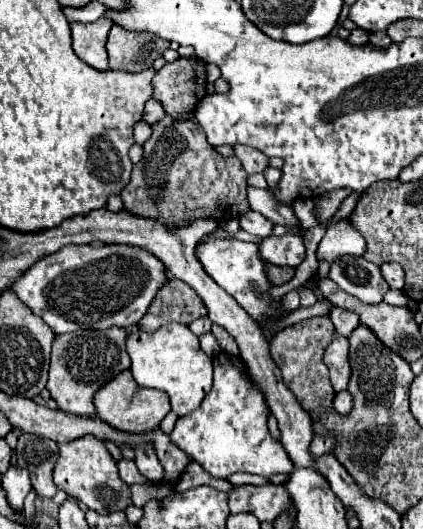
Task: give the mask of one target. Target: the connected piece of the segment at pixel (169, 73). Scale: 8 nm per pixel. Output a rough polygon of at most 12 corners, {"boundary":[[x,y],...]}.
{"boundary":[[178,57],[156,71],[152,99],[192,119],[206,95],[202,59]]}

